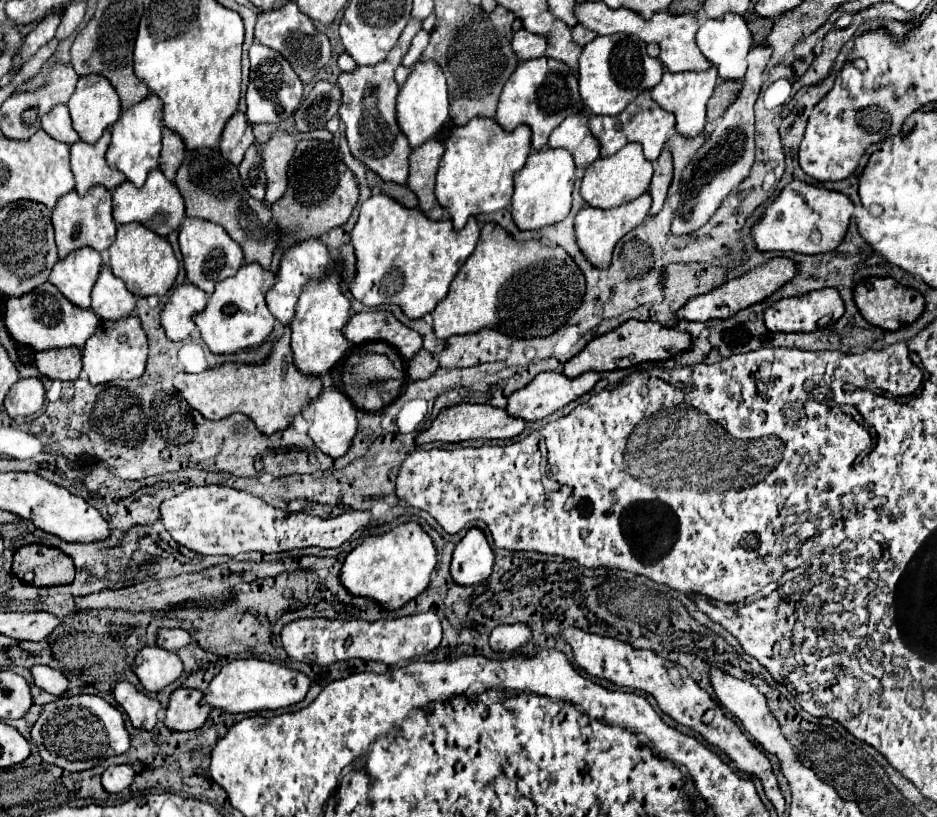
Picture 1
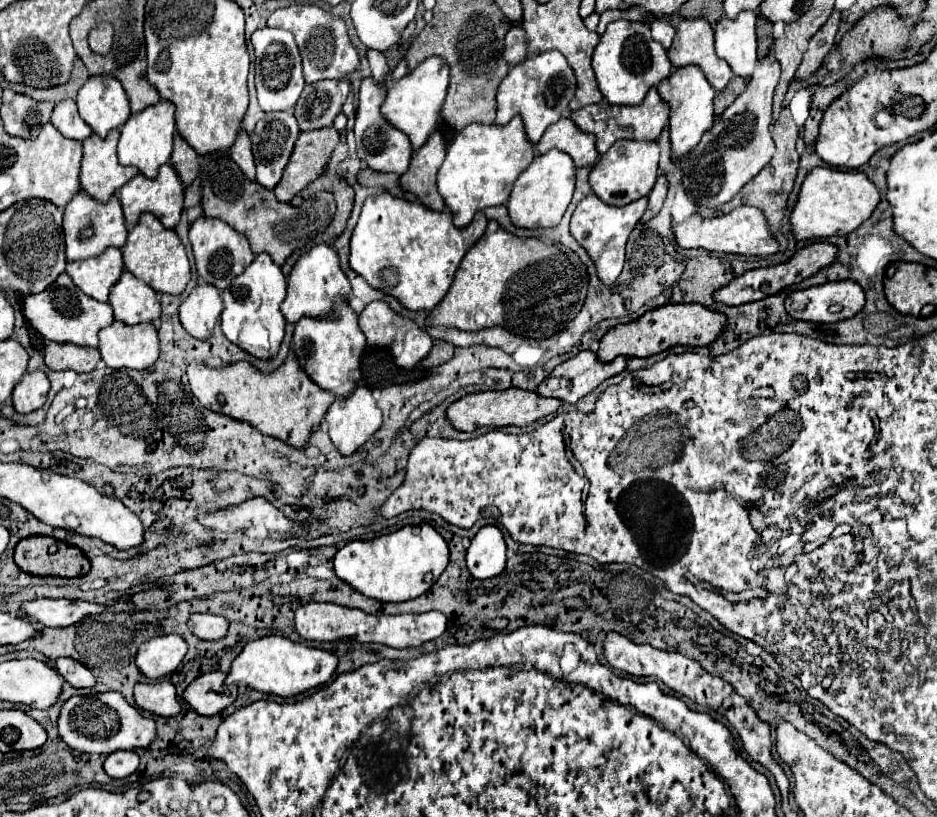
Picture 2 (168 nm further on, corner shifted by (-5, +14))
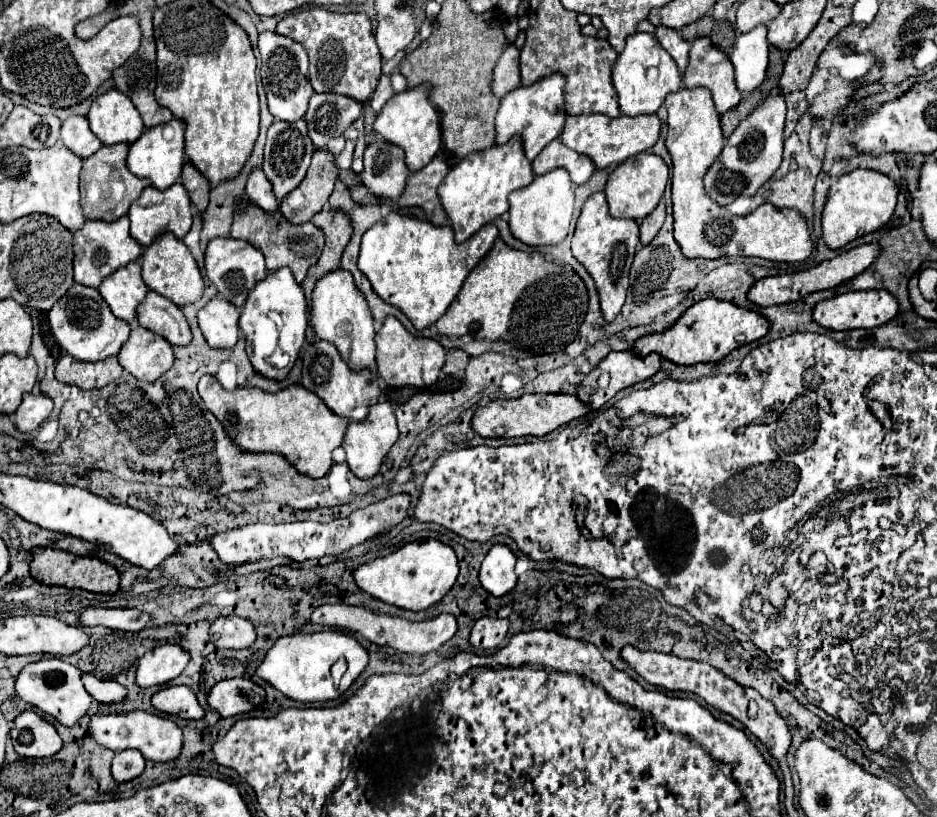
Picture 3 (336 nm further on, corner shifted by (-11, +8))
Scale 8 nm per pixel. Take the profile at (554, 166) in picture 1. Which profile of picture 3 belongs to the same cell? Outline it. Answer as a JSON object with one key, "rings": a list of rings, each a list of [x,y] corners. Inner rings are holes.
{"rings":[[[555,168],[543,176],[535,176],[535,180],[529,186],[515,190],[509,196],[511,234],[529,246],[559,244],[569,234],[573,202],[575,202],[573,188],[575,186],[571,184],[567,172],[563,172],[563,168]]]}

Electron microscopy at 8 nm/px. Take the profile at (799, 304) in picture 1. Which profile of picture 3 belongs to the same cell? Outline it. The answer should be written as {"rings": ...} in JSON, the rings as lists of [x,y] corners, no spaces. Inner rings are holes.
{"rings":[[[863,290],[863,292],[845,292],[829,300],[815,304],[811,318],[823,328],[829,330],[853,330],[853,328],[875,328],[897,316],[897,300],[887,290]]]}

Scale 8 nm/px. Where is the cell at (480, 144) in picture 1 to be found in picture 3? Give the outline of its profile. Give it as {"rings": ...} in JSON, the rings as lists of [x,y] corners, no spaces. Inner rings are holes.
{"rings":[[[513,136],[503,146],[493,144],[491,148],[479,150],[467,156],[465,160],[461,160],[457,166],[453,166],[447,178],[439,186],[439,198],[455,230],[455,240],[465,242],[481,226],[505,214],[509,210],[509,200],[507,200],[509,194],[517,188],[531,184],[533,178],[535,174],[533,174],[531,162],[523,152],[521,136]]]}

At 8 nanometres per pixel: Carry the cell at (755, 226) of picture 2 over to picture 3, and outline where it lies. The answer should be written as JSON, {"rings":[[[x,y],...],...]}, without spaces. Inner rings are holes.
{"rings":[[[683,88],[665,100],[669,118],[667,118],[667,150],[673,158],[673,218],[675,218],[675,240],[681,252],[687,258],[725,258],[725,256],[757,256],[773,262],[801,262],[805,260],[811,250],[813,242],[809,238],[809,230],[805,218],[795,210],[777,210],[771,204],[761,204],[753,212],[745,216],[731,216],[723,212],[723,206],[715,204],[703,190],[703,174],[711,166],[711,162],[719,156],[721,148],[725,146],[725,136],[721,134],[719,114],[715,112],[715,104],[711,100],[711,92],[707,88]]]}

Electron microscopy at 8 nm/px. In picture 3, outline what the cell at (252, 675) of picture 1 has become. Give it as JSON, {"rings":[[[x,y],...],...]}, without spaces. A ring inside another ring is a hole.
{"rings":[[[325,630],[315,634],[293,634],[293,636],[281,636],[265,654],[263,662],[257,666],[255,674],[269,682],[275,690],[285,694],[291,700],[297,702],[327,702],[335,700],[341,692],[345,692],[351,682],[365,670],[369,662],[367,650],[351,636],[345,636],[337,630]],[[339,658],[347,660],[347,672],[339,686],[333,686],[333,678],[329,674],[329,668]]]}

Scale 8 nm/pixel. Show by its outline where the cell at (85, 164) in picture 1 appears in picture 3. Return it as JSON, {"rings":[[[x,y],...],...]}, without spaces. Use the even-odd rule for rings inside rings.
{"rings":[[[113,144],[113,146],[101,146],[95,154],[91,154],[81,172],[81,206],[85,210],[85,216],[89,220],[117,220],[119,216],[127,214],[131,202],[141,196],[143,188],[151,186],[147,178],[133,176],[127,166],[125,158],[129,152],[129,144]]]}

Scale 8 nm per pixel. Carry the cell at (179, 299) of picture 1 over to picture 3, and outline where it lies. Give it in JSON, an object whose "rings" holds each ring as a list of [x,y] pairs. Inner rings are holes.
{"rings":[[[221,296],[209,300],[197,312],[199,328],[211,348],[233,348],[239,340],[239,308],[231,306]]]}

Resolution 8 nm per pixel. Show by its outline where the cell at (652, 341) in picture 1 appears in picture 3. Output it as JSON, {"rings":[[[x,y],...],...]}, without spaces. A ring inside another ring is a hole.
{"rings":[[[701,300],[685,310],[685,314],[667,330],[641,336],[633,342],[631,352],[647,356],[651,352],[663,356],[665,360],[671,360],[675,364],[697,364],[697,362],[717,362],[723,356],[727,356],[731,350],[745,346],[749,342],[755,342],[767,334],[769,322],[763,320],[757,312],[739,308],[725,300]]]}

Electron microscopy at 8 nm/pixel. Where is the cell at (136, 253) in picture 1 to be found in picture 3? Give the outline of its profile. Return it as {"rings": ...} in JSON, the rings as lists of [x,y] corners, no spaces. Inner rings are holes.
{"rings":[[[161,234],[153,240],[151,246],[147,246],[141,254],[141,276],[143,276],[143,282],[155,290],[157,294],[165,296],[167,300],[171,300],[173,304],[177,306],[185,306],[185,304],[191,304],[195,300],[201,298],[205,286],[203,286],[203,278],[201,278],[201,272],[189,252],[189,248],[183,244],[183,240],[171,236],[171,234]]]}

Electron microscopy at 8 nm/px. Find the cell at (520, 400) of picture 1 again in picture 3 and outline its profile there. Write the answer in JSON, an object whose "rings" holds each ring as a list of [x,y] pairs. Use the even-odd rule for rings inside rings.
{"rings":[[[609,352],[579,384],[575,396],[583,402],[583,404],[591,404],[593,410],[599,410],[605,402],[609,402],[619,390],[635,384],[635,382],[643,382],[649,376],[653,376],[661,366],[661,356],[657,354],[649,354],[649,356],[635,356],[631,352]]]}

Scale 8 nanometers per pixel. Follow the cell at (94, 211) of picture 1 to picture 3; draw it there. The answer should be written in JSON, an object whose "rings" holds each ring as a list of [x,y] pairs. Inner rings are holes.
{"rings":[[[121,216],[115,222],[87,220],[83,224],[83,228],[73,232],[73,250],[75,250],[75,260],[73,260],[75,282],[97,288],[105,276],[109,276],[117,268],[137,260],[143,252],[143,246],[137,244],[135,238],[131,238],[131,234],[129,234],[129,216]]]}

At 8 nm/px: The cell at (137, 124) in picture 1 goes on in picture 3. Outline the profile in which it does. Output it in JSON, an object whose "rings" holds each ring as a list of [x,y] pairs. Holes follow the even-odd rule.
{"rings":[[[173,118],[167,124],[161,124],[159,128],[147,128],[139,140],[131,144],[129,156],[127,156],[127,168],[131,174],[139,178],[149,178],[155,188],[165,190],[171,184],[175,184],[181,176],[181,168],[185,162],[185,152],[183,152],[183,132],[185,132],[185,122]]]}

